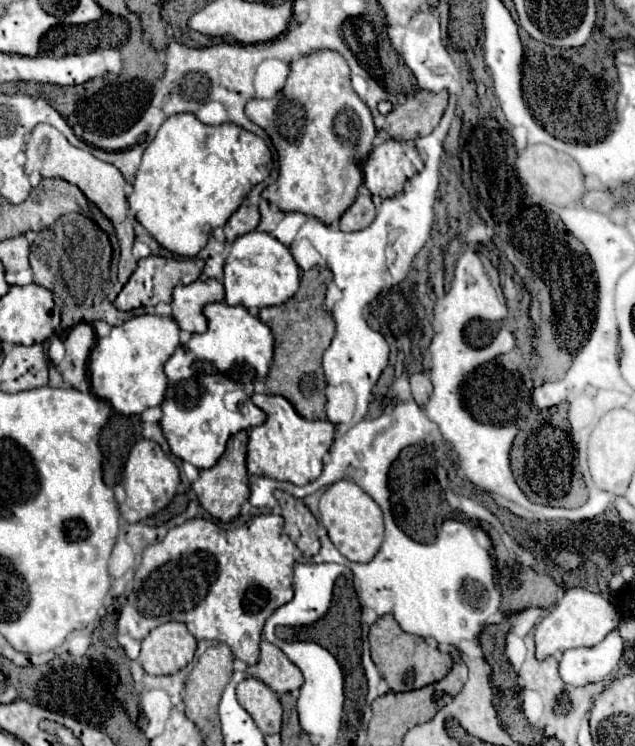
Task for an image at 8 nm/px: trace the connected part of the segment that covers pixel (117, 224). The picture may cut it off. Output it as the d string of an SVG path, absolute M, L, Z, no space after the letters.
M37 124L37 126L33 128L31 138L29 138L29 142L27 142L27 148L25 148L25 156L27 156L25 172L35 172L35 170L37 170L37 172L43 174L43 178L63 178L63 180L67 180L67 182L71 182L71 184L75 184L75 186L79 186L79 190L87 196L87 200L93 202L93 204L113 222L113 228L115 228L115 234L117 234L119 246L121 246L121 258L119 258L118 264L118 281L121 282L121 284L125 284L125 282L129 280L129 276L133 274L133 270L135 270L135 266L137 266L137 260L135 260L133 254L131 254L131 244L133 244L134 235L130 230L131 234L129 236L129 234L127 234L129 231L125 230L125 218L127 218L125 184L127 184L127 182L125 182L123 174L121 174L113 164L107 164L107 162L95 158L95 156L89 154L87 150L81 150L81 148L71 146L71 144L67 142L67 138L65 138L57 128L49 126L49 124Z

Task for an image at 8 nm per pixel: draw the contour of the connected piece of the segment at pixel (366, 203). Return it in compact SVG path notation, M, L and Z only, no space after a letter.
M361 186L359 188L359 196L357 200L353 202L353 206L341 216L339 220L339 228L343 232L355 232L355 230L363 230L367 228L377 216L377 210L373 206L373 200L371 200L371 192Z

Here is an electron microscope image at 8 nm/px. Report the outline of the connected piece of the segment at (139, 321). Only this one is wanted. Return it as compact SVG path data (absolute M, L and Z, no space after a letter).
M147 312L111 328L109 336L101 338L91 352L89 370L93 394L107 400L117 412L125 416L141 414L145 408L159 406L167 390L167 376L163 366L177 346L179 326L171 316Z

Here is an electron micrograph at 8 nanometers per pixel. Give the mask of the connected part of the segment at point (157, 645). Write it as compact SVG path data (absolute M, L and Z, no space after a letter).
M167 622L153 628L141 640L137 662L151 676L175 674L185 668L195 654L195 638L181 622Z

